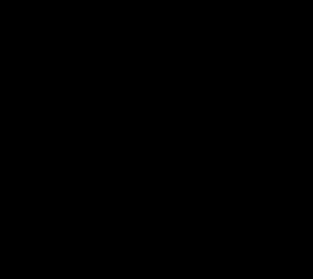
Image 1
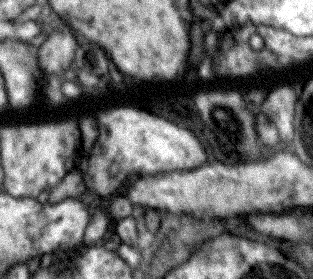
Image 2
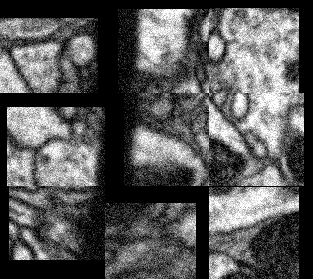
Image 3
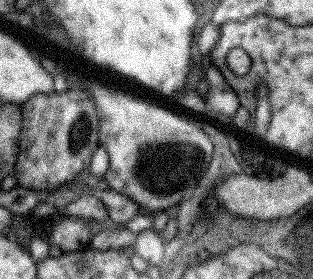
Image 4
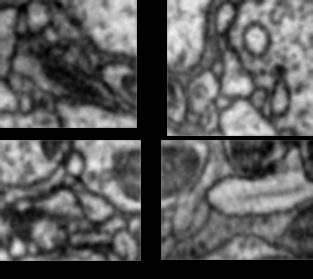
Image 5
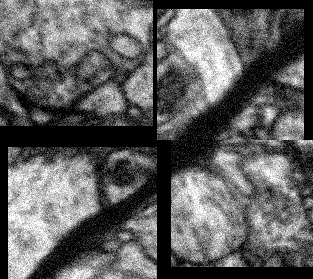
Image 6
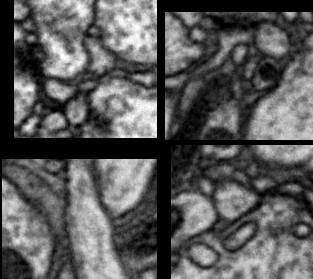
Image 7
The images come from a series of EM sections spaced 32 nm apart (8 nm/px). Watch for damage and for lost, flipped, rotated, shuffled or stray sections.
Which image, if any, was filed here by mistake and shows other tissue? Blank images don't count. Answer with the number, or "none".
none

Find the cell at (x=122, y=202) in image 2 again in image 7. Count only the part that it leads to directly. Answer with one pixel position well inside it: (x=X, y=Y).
(x=76, y=110)

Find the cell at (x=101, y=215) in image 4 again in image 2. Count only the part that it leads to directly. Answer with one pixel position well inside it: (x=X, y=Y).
(x=72, y=185)

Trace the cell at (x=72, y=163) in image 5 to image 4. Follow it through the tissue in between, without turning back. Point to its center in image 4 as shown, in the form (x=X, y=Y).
(x=100, y=163)

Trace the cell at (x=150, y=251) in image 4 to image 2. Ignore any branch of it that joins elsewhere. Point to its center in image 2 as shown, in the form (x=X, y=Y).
(x=126, y=228)

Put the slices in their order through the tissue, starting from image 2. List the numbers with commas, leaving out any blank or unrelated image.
2, 7, 6, 3, 5, 4

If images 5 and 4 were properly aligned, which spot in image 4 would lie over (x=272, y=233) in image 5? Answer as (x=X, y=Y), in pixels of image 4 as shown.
(x=272, y=243)

